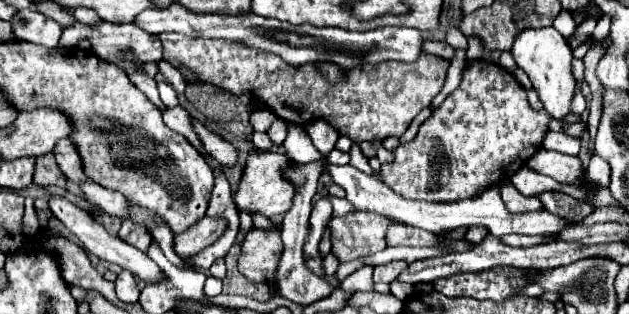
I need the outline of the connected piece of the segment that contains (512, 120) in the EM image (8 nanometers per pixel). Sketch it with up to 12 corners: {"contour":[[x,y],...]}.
{"contour":[[480,59],[376,173],[434,203],[508,181],[552,117]]}

